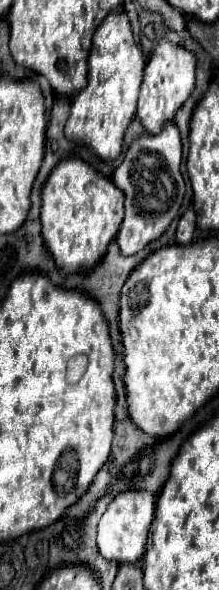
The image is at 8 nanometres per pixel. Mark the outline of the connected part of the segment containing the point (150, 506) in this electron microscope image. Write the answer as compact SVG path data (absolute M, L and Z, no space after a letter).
M125 491L119 493L103 513L99 521L97 545L99 553L117 563L137 563L145 555L145 541L155 513L155 495L149 491Z

